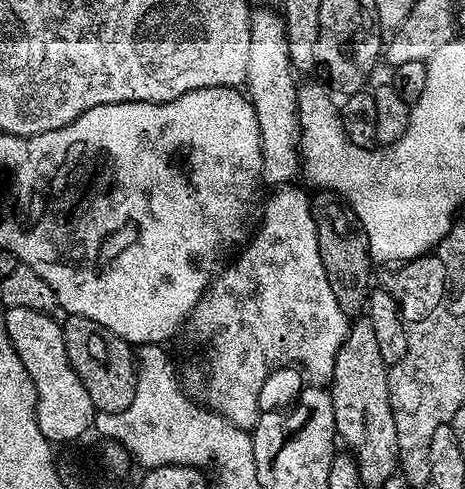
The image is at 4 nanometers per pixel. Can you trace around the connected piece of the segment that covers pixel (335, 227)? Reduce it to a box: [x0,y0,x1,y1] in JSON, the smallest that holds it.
[311,190,374,316]

